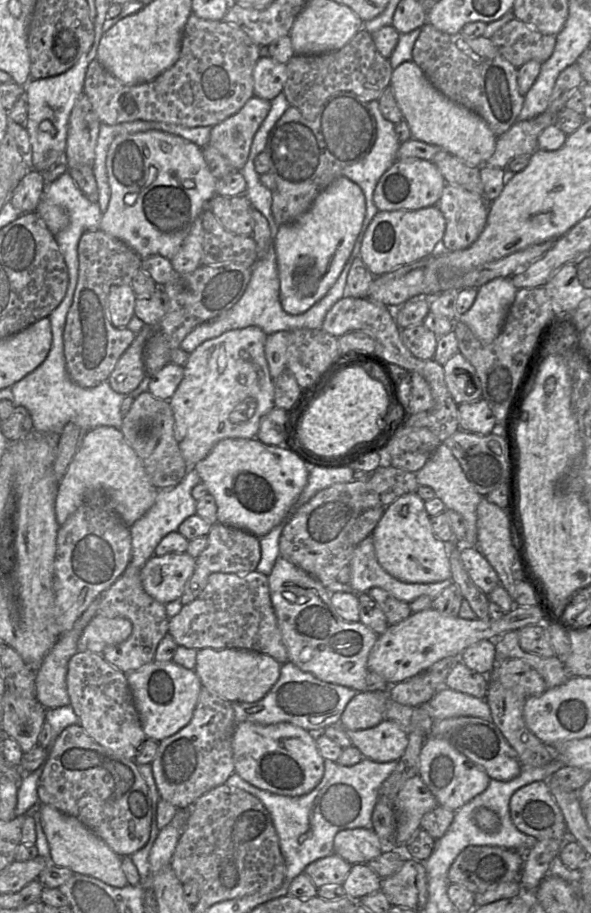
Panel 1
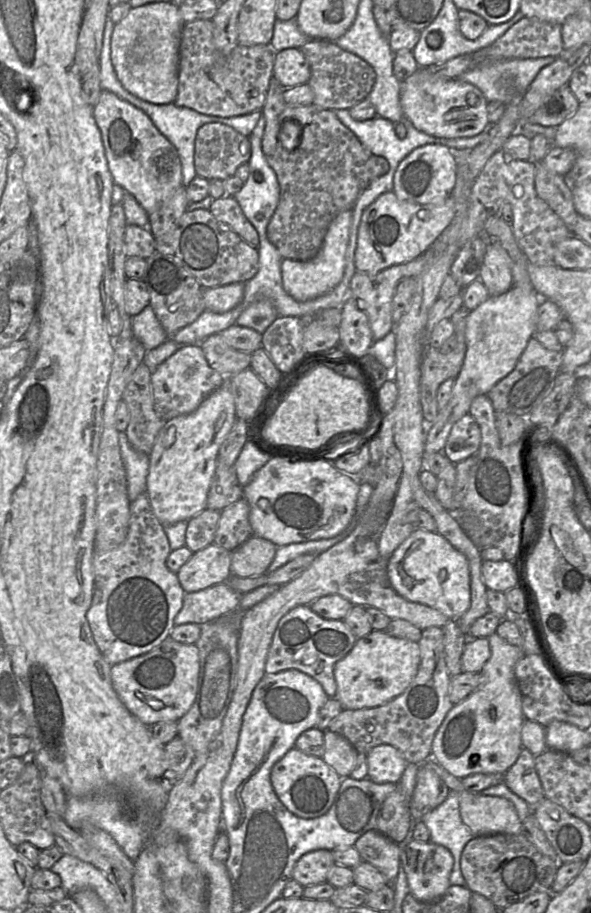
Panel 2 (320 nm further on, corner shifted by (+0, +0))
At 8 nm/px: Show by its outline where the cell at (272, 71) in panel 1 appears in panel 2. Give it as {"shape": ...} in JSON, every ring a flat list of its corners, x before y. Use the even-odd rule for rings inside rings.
{"shape":[[288,48,275,54,273,77,283,88,307,84,310,76,309,63,300,49]]}

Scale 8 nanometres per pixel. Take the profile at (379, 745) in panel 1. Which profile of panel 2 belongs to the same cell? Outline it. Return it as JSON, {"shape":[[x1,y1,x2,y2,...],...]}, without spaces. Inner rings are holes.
{"shape":[[388,744,374,747,366,757,367,778,377,784,399,783,408,764,402,753]]}

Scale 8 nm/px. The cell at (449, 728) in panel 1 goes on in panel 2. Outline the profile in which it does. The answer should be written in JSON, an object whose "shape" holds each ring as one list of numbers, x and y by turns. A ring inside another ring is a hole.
{"shape":[[523,747,517,761,503,775,503,783,531,807,546,798,536,771,535,757]]}

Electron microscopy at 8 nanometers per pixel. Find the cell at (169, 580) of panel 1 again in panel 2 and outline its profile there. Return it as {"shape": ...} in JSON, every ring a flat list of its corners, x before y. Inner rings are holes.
{"shape":[[215,544,194,552,177,572,185,593,225,583,231,576,231,552]]}

